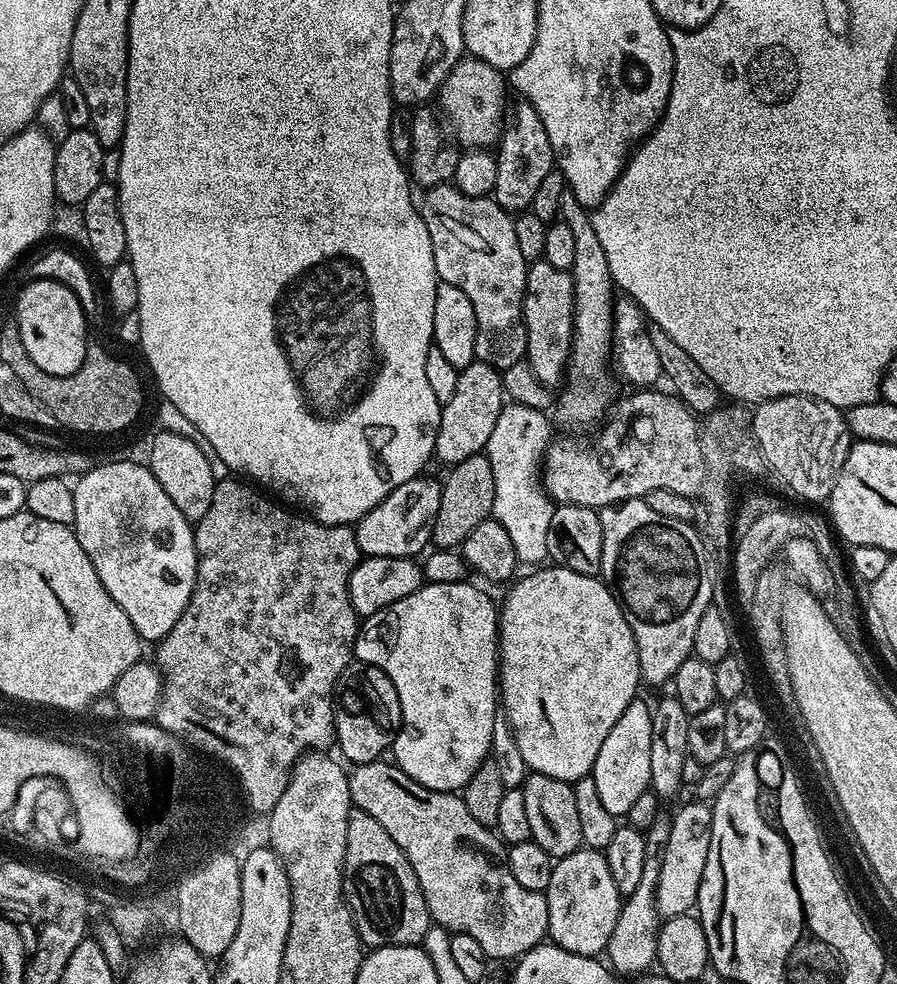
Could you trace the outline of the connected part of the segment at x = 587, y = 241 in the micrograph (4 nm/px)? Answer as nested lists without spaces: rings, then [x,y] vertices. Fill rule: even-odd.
[[[564,189],[559,196],[562,222],[573,231],[576,239],[574,266],[571,268],[575,310],[573,313],[572,348],[566,369],[565,390],[560,398],[558,412],[568,424],[597,423],[609,409],[606,382],[603,373],[610,364],[612,354],[612,325],[615,317],[614,285],[606,264],[606,254],[599,245],[594,231],[591,213],[578,202],[572,191]],[[605,410],[605,412],[604,412]],[[604,412],[604,413],[603,413]]]

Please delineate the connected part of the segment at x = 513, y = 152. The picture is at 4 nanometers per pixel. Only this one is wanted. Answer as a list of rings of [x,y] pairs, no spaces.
[[[520,102],[513,112],[511,109],[510,119],[498,141],[495,153],[498,182],[494,199],[510,214],[529,211],[542,178],[554,171],[550,138],[546,138],[546,126],[542,126],[542,118],[538,118],[538,110],[534,110],[532,104]]]

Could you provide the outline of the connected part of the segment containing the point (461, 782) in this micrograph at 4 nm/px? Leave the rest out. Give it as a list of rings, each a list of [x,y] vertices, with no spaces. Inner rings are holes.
[[[464,580],[441,584],[426,582],[414,590],[410,598],[402,598],[402,602],[394,602],[372,616],[363,617],[356,633],[355,659],[373,664],[384,672],[400,703],[404,725],[391,741],[391,759],[396,767],[414,778],[414,782],[435,792],[456,792],[465,787],[480,764],[490,756],[492,735],[498,723],[498,604],[482,589],[468,583]]]

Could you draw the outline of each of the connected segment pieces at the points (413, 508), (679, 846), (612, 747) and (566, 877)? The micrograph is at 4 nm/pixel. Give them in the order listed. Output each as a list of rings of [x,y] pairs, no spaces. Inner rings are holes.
[[[417,478],[398,486],[385,500],[378,502],[374,510],[370,510],[362,519],[356,521],[356,541],[364,556],[416,558],[429,547],[432,527],[438,518],[440,484],[424,479]]]
[[[691,802],[680,808],[670,826],[669,842],[661,858],[660,881],[656,886],[656,906],[661,917],[683,916],[696,908],[702,874],[712,841],[712,809],[704,802]]]
[[[637,698],[630,702],[630,706],[626,708],[622,714],[622,718],[618,718],[618,722],[614,722],[613,729],[610,734],[606,734],[606,742],[602,744],[598,752],[598,758],[595,759],[590,773],[595,786],[598,789],[598,798],[602,801],[602,806],[609,810],[612,816],[617,818],[625,817],[634,804],[638,802],[638,798],[651,787],[651,768],[650,768],[650,747],[652,746],[652,708],[643,698]]]
[[[582,846],[574,854],[559,857],[553,863],[550,886],[546,893],[550,913],[550,940],[562,950],[574,954],[599,957],[607,949],[608,939],[614,934],[614,926],[620,921],[622,893],[614,882],[614,874],[603,851]]]

